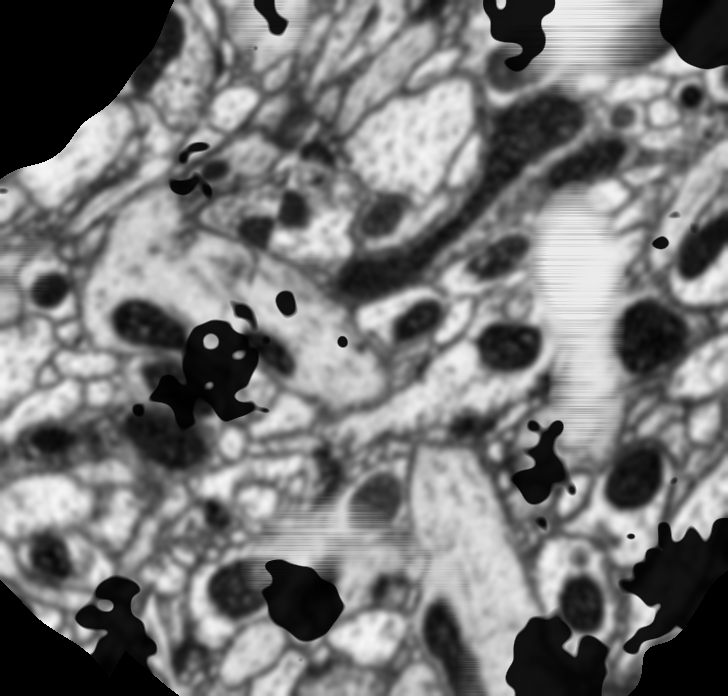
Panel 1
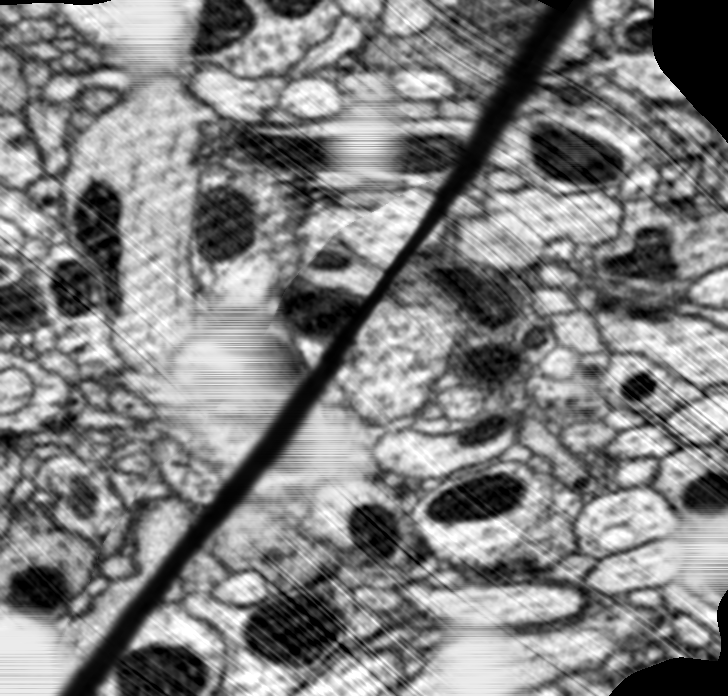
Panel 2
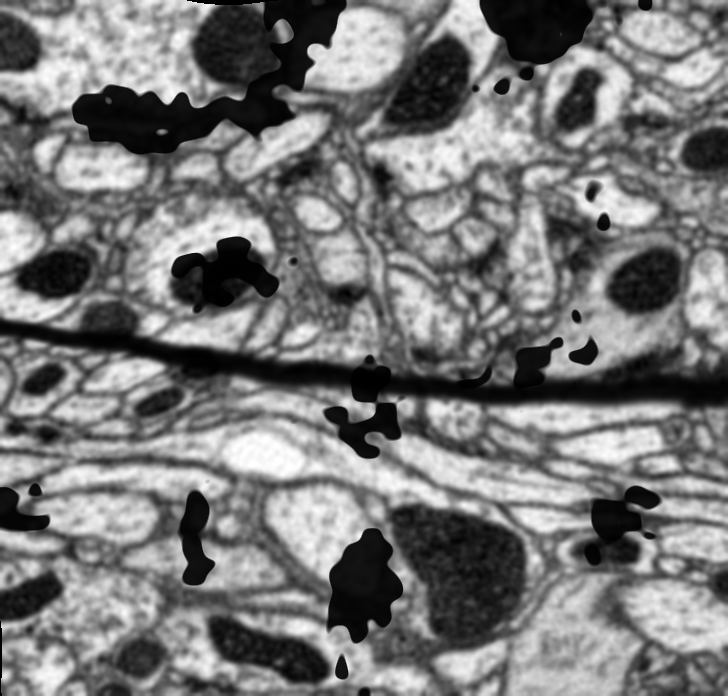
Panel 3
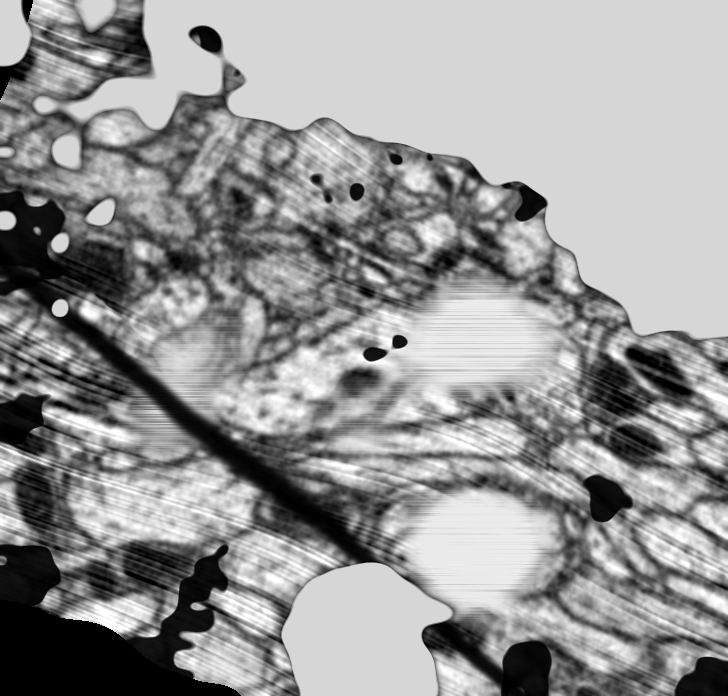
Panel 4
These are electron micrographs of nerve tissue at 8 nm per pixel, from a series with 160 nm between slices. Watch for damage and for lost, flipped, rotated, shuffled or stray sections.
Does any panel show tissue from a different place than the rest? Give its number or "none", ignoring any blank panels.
none

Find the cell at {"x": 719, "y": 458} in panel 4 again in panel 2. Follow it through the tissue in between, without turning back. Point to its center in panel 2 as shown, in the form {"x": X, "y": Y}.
{"x": 578, "y": 329}

